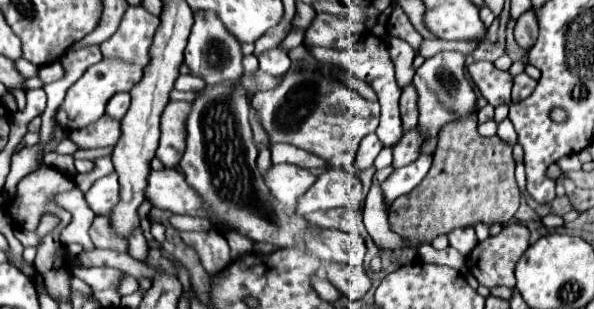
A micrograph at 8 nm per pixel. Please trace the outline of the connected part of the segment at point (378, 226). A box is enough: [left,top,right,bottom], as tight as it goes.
[364,185,406,249]

